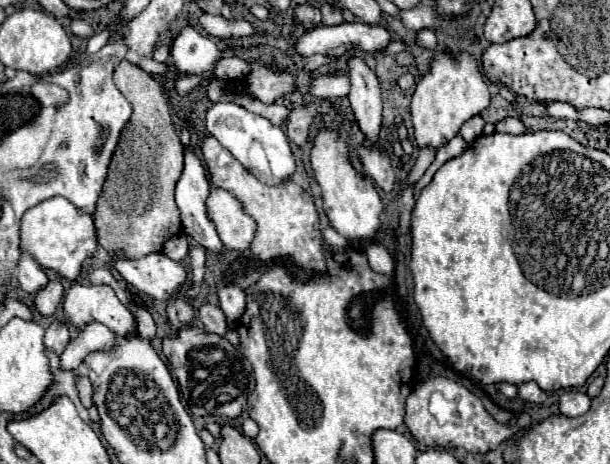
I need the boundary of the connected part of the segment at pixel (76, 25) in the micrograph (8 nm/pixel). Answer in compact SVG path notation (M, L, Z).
M73 20L73 22L71 22L71 28L73 28L73 34L75 34L75 36L85 38L85 40L89 40L91 36L95 36L93 26L91 26L89 22L85 22L85 20Z

